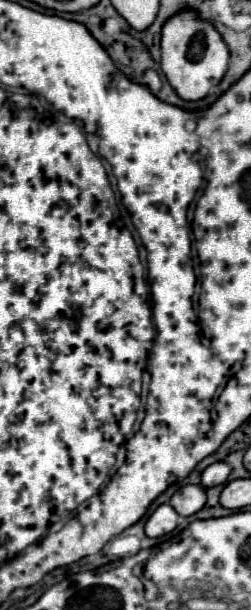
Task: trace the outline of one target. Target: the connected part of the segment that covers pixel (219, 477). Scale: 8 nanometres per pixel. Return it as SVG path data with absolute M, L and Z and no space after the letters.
M215 462L215 464L211 464L211 466L207 466L207 468L203 470L203 474L201 474L201 486L203 486L203 488L211 488L211 486L225 484L229 472L231 472L229 464L225 464L225 462Z

